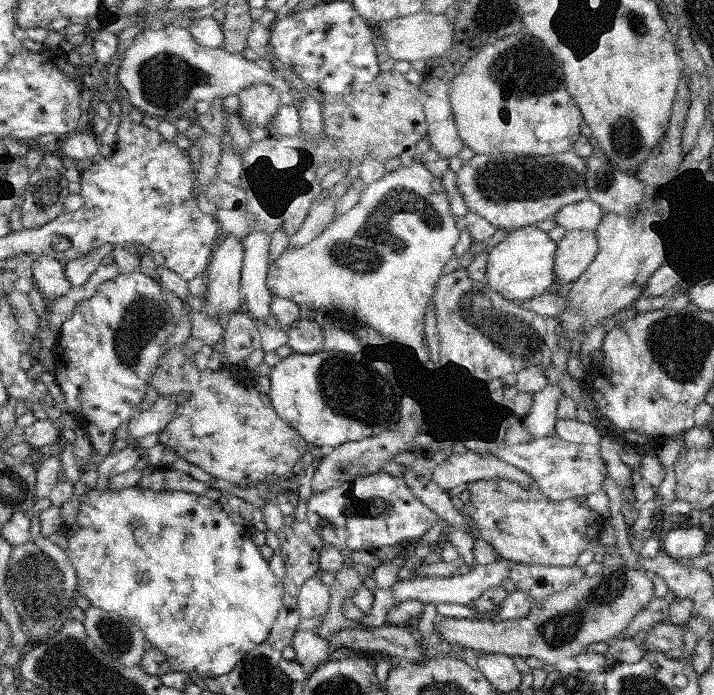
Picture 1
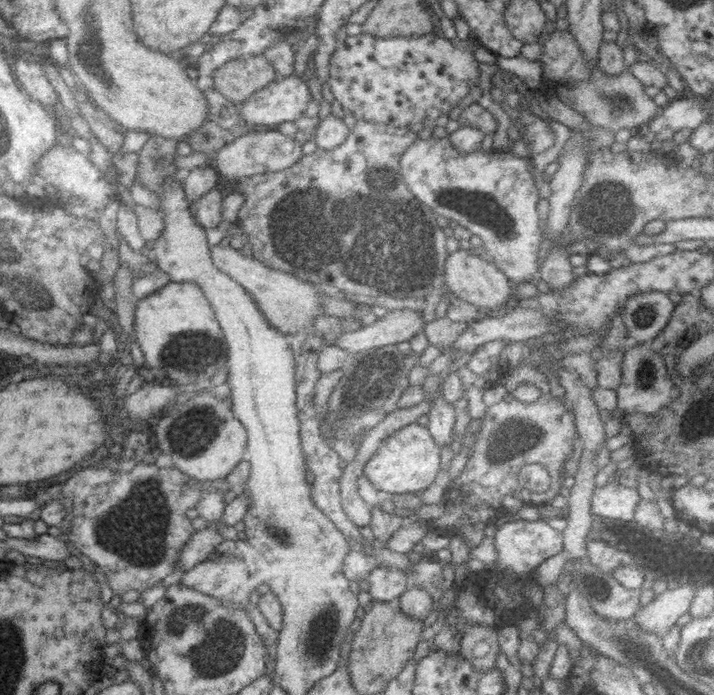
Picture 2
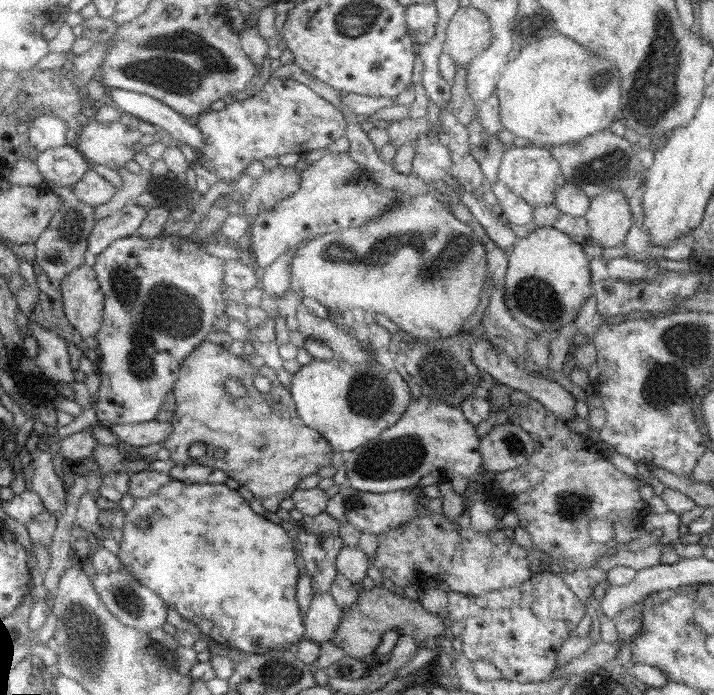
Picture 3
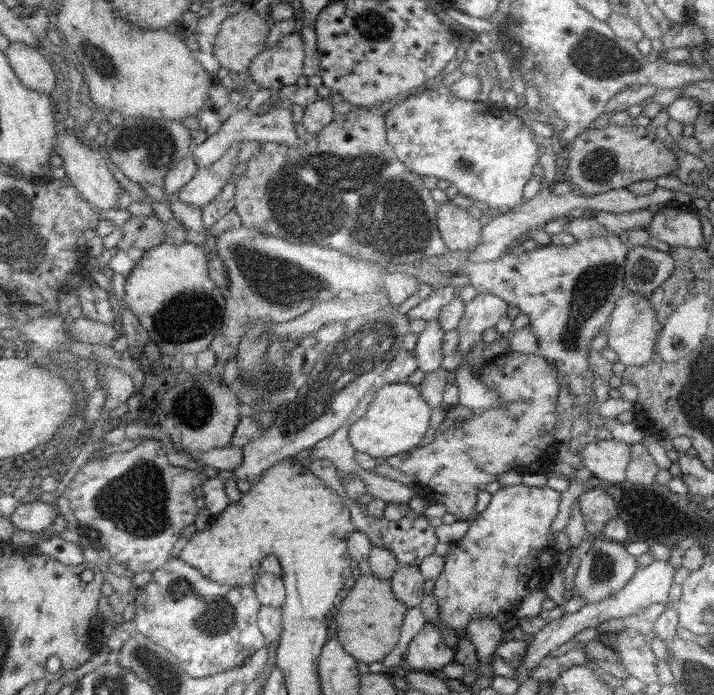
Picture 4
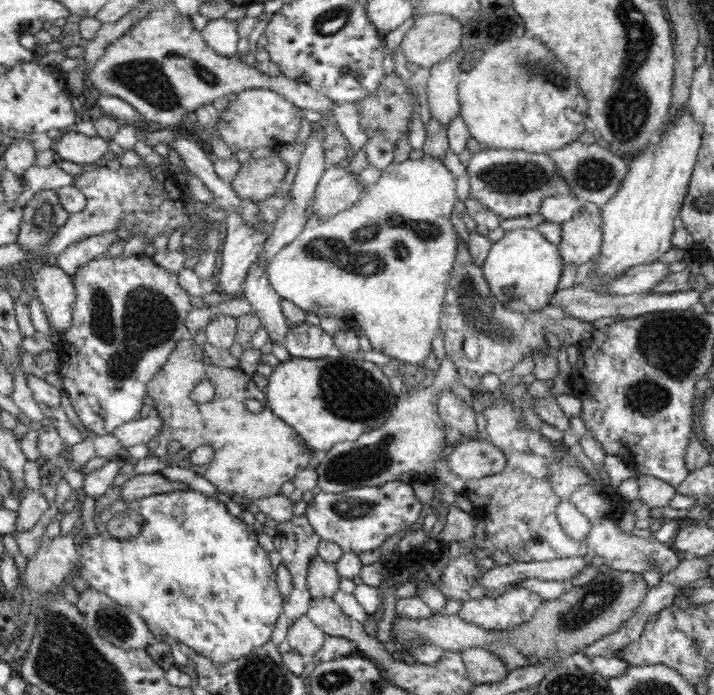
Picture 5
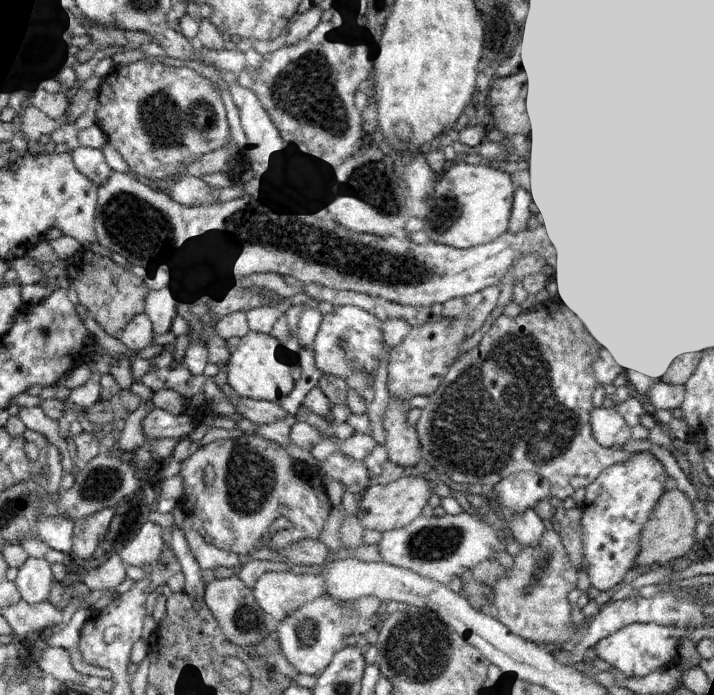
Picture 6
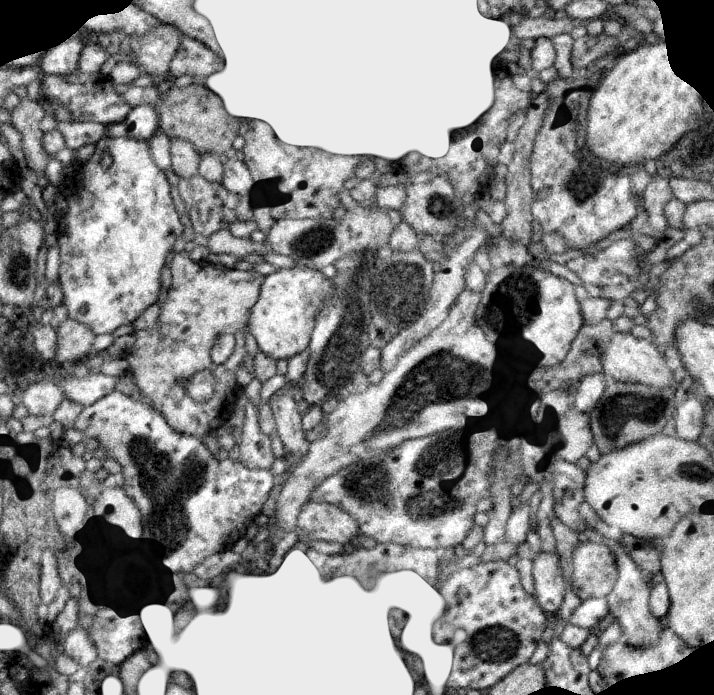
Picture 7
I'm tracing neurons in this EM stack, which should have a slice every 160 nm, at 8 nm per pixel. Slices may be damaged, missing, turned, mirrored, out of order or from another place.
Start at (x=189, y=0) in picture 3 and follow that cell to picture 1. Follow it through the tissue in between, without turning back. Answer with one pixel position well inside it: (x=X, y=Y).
(x=165, y=72)

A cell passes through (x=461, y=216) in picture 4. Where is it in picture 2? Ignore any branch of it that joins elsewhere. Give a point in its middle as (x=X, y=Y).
(x=470, y=278)

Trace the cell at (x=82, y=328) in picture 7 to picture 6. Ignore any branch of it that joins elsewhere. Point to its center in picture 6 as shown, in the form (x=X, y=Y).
(x=88, y=532)

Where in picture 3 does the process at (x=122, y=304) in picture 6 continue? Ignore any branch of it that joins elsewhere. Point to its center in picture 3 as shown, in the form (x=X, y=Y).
(x=360, y=626)

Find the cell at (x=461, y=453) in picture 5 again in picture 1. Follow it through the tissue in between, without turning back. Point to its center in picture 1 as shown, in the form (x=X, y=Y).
(x=459, y=468)

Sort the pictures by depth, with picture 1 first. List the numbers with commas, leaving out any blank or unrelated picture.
1, 5, 3, 7, 4, 2, 6

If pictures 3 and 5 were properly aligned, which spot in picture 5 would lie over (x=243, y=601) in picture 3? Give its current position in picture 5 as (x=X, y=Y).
(x=223, y=606)

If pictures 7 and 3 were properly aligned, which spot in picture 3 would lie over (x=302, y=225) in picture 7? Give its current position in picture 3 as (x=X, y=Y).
(x=391, y=478)

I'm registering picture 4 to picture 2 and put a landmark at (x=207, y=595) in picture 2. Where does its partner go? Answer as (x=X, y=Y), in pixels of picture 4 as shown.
(x=203, y=565)

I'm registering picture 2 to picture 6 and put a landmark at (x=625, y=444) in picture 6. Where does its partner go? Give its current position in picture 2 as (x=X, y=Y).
(x=339, y=98)

